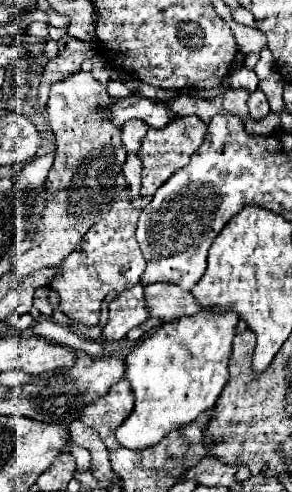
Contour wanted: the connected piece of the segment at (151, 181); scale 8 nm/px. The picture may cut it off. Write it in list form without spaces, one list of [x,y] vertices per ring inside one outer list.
[[[188,115],[188,117],[178,117],[174,121],[170,121],[166,127],[162,129],[148,129],[146,137],[142,139],[142,147],[138,151],[140,159],[142,159],[142,189],[140,195],[148,197],[154,195],[156,189],[180,167],[186,167],[190,161],[190,155],[200,147],[202,139],[206,135],[206,123],[196,117],[196,115]]]

